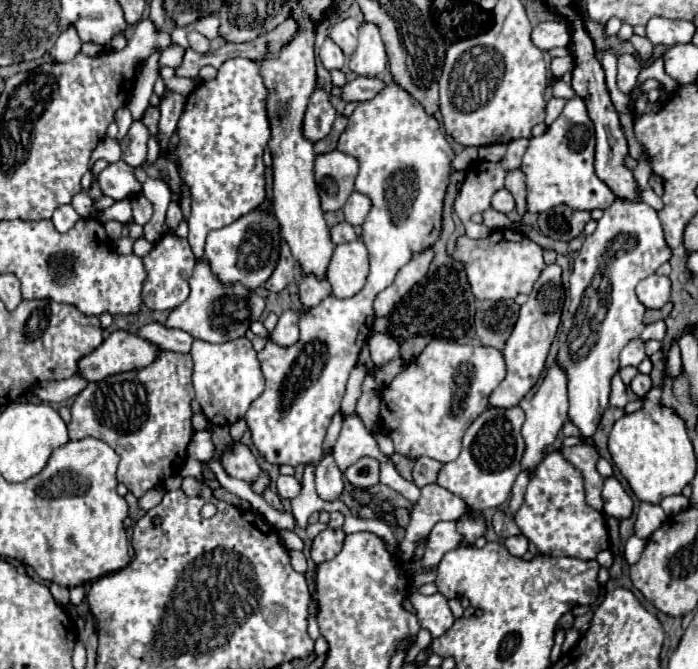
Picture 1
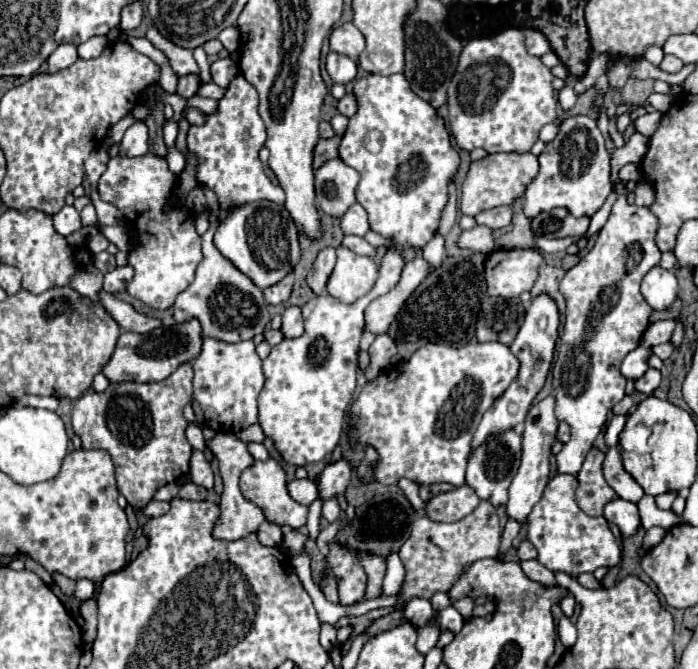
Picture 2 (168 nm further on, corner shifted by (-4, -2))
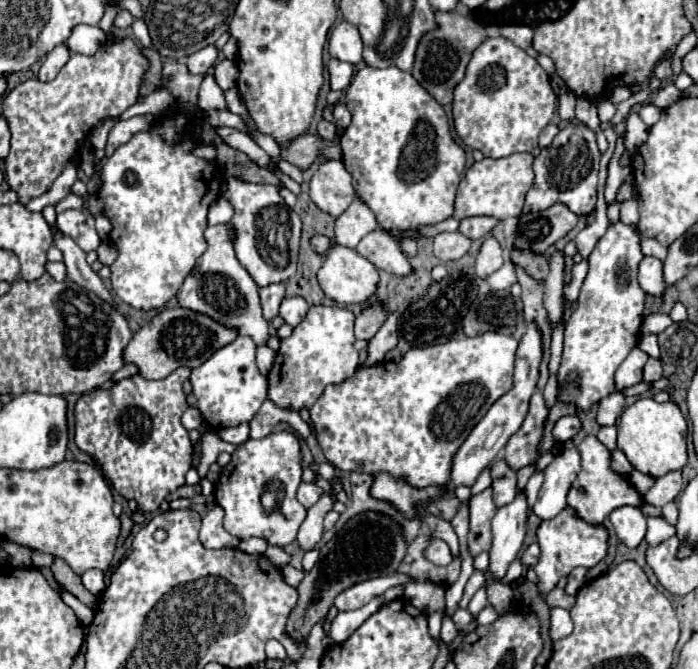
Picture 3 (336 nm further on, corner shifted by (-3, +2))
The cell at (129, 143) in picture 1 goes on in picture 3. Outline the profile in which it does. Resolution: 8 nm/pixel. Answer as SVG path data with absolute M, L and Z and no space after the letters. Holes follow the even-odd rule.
M143 114L143 116L133 116L129 120L115 122L115 126L111 128L109 138L107 138L105 154L111 156L123 142L127 142L131 138L131 134L137 134L139 130L149 130L153 126L153 120L155 120L155 116Z

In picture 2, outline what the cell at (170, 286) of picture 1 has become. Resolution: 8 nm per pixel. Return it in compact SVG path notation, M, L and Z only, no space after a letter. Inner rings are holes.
M118 154L110 158L98 182L100 198L122 210L124 222L136 242L128 256L128 262L134 266L134 280L128 284L128 294L156 310L170 308L176 296L192 284L194 270L202 258L200 236L194 230L188 210L168 206L174 180L176 176L168 170L164 158L150 154L126 158Z

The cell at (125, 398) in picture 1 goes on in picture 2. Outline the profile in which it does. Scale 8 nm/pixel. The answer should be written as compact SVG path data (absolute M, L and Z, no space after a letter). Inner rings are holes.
M188 362L180 364L176 372L172 372L162 382L152 384L138 384L138 382L118 382L110 384L104 392L88 390L78 398L72 410L72 428L82 440L84 450L104 448L110 452L112 462L116 466L116 480L118 490L124 494L128 504L134 508L144 508L158 488L166 486L168 482L180 480L188 472L192 446L186 440L186 426L184 420L184 406L192 400L192 366Z

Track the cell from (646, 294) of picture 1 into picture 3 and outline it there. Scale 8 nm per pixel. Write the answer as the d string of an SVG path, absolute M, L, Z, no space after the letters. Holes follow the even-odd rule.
M645 256L639 264L639 286L651 294L651 296L661 296L665 292L665 282L663 282L663 264L661 260L653 256Z

